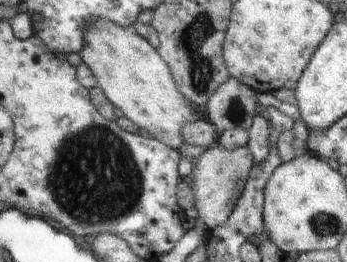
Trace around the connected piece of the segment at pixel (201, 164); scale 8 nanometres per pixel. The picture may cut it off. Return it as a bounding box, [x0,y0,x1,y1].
[187,143,255,230]

